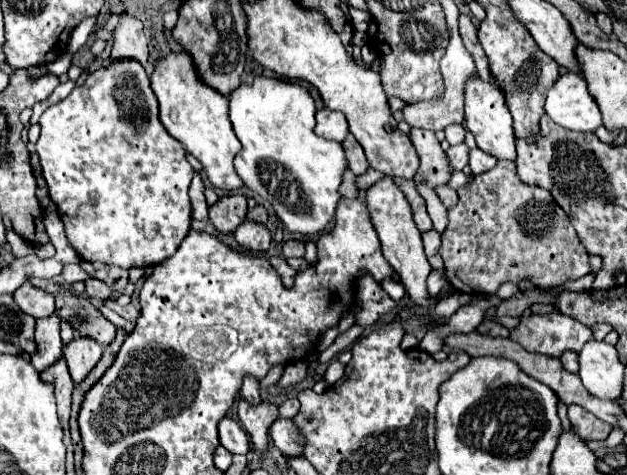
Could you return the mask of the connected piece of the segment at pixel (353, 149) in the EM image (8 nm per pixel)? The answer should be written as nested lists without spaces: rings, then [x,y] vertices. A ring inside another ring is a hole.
[[[348,133],[346,139],[344,139],[344,143],[342,143],[342,147],[346,147],[346,161],[348,161],[350,171],[352,171],[354,175],[364,173],[364,171],[368,169],[368,161],[366,161],[366,157],[364,157],[362,147],[360,147],[358,141],[354,139],[354,135]]]

